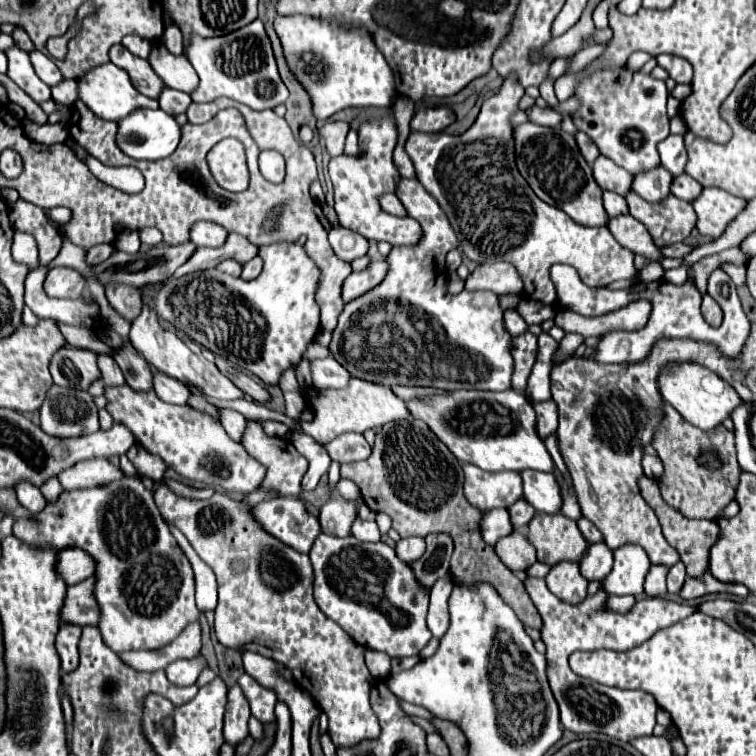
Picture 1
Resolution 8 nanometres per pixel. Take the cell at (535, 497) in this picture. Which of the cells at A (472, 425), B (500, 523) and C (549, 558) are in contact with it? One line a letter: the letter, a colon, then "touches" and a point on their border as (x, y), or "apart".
A: touches (538, 470)
B: apart
C: touches (548, 513)

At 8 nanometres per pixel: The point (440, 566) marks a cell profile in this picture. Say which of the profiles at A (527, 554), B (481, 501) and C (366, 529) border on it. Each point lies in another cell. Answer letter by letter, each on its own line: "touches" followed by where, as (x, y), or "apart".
A: apart
B: apart
C: apart

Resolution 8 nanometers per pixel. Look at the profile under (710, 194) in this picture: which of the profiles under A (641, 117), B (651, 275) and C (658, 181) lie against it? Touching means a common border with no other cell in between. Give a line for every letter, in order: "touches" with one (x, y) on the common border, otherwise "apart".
A: apart
B: apart
C: apart

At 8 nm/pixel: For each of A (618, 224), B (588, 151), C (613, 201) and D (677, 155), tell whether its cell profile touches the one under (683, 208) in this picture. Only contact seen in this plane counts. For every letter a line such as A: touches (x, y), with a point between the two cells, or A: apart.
A: touches (646, 229)
B: apart
C: touches (627, 204)
D: apart

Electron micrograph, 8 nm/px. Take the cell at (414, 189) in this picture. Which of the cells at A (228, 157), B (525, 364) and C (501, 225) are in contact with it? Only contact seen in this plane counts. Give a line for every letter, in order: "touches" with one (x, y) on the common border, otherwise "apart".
A: apart
B: touches (513, 361)
C: touches (442, 210)

